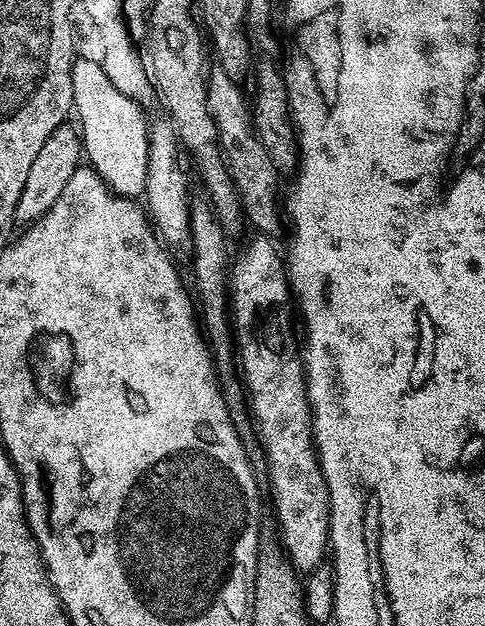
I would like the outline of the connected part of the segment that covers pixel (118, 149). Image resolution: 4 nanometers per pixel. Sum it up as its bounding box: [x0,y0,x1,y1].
[72,60,150,199]

